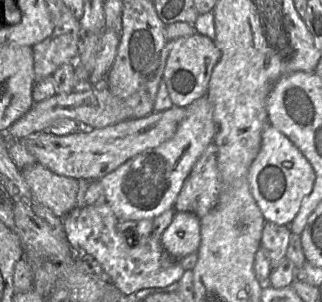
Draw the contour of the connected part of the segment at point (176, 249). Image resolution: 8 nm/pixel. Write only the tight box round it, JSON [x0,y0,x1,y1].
[160,211,200,261]

